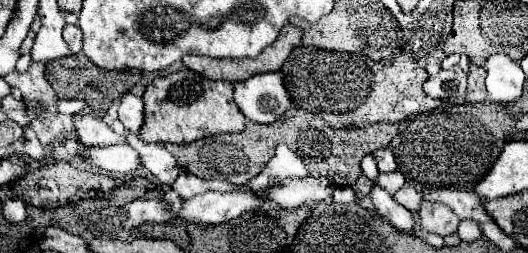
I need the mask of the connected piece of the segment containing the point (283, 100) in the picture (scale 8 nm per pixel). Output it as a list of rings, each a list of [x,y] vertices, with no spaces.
[[[278,71],[260,73],[234,83],[234,101],[248,119],[266,125],[282,119],[286,109],[294,107],[284,77]]]

